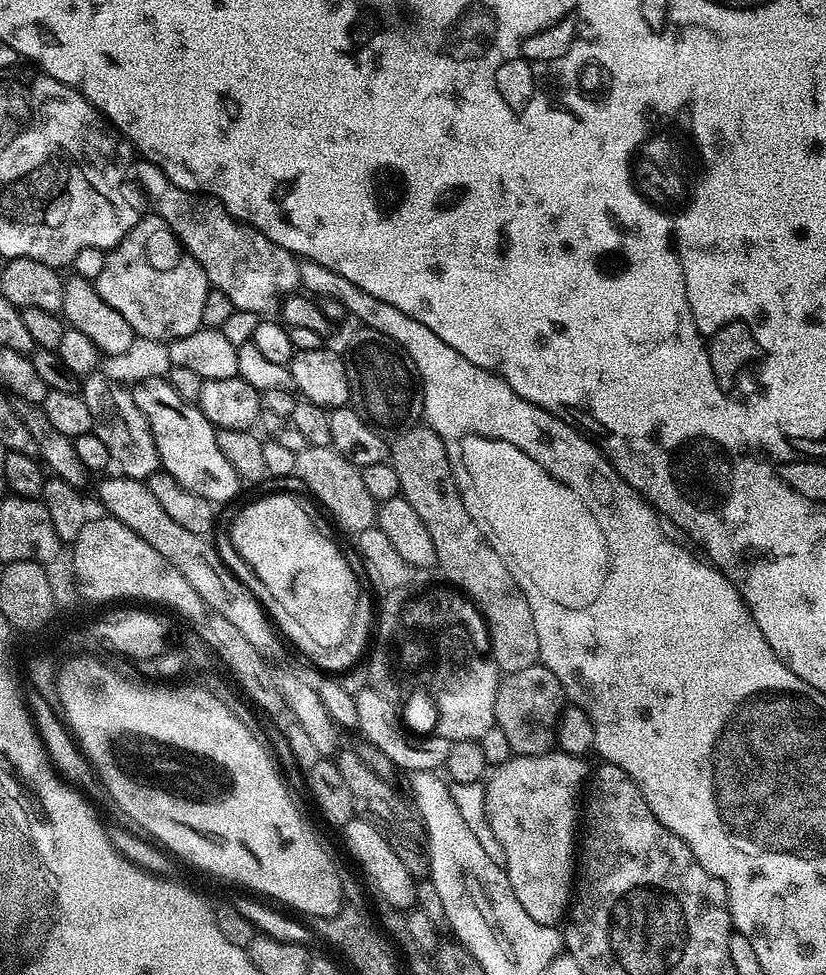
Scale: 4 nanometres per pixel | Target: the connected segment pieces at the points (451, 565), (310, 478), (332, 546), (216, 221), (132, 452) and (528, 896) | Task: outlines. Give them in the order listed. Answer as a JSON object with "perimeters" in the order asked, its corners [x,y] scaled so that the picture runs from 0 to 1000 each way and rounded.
{"perimeters":[[[[505,437],[483,444],[478,451],[472,459],[472,475],[477,482],[482,482],[484,509],[501,521],[519,544],[529,564],[530,583],[538,586],[544,595],[541,598],[570,615],[590,636],[594,676],[610,691],[646,683],[653,678],[654,668],[642,617],[637,609],[632,609],[627,597],[622,597],[622,589],[617,589],[610,573],[591,559],[591,553],[574,531],[569,531],[569,523],[564,523],[559,515],[535,449],[530,449],[524,439]]],[[[364,458],[358,466],[357,491],[364,492],[378,504],[379,511],[407,532],[408,539],[418,542],[423,548],[437,546],[456,536],[458,518],[443,504],[436,481],[414,470],[414,466],[409,466],[403,459]]],[[[320,509],[292,520],[281,533],[278,543],[283,564],[298,572],[298,576],[314,595],[318,606],[334,614],[334,619],[355,636],[357,643],[375,650],[380,658],[391,665],[403,665],[414,658],[419,646],[424,646],[424,634],[429,630],[432,613],[438,609],[433,603],[433,587],[421,579],[412,562],[378,534],[378,529],[354,509]]],[[[169,162],[162,168],[162,181],[172,192],[179,193],[188,221],[195,222],[206,236],[218,245],[222,254],[235,264],[260,298],[278,306],[282,317],[303,318],[316,326],[333,321],[344,305],[363,295],[363,273],[360,264],[341,252],[327,248],[301,230],[292,230],[257,201],[226,197],[211,191],[191,170]]],[[[113,384],[100,391],[99,405],[104,417],[109,419],[110,442],[123,449],[128,462],[133,462],[136,476],[145,479],[142,480],[144,487],[178,493],[182,486],[195,483],[191,457],[186,457],[186,445],[182,445],[177,425],[167,421],[167,412],[162,412],[159,401],[149,396],[146,391],[136,391],[125,384]]],[[[679,769],[650,775],[621,774],[613,783],[599,785],[586,804],[593,851],[598,851],[598,859],[603,859],[610,873],[608,889],[615,895],[622,921],[627,921],[632,933],[656,950],[674,951],[690,934],[690,924],[695,919],[695,891],[700,886],[700,826],[714,796],[709,781],[706,774],[694,775]]]]}

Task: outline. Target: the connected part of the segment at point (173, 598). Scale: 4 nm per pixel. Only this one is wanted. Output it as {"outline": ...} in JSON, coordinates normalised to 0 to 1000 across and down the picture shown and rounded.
{"outline":[[[119,531],[114,535],[104,535],[104,541],[94,547],[94,552],[86,555],[85,567],[87,570],[88,589],[96,604],[96,610],[103,615],[143,615],[138,617],[172,617],[167,615],[180,615],[184,619],[200,619],[213,628],[224,632],[224,637],[231,638],[237,632],[238,626],[247,618],[240,609],[235,609],[235,601],[211,585],[211,581],[182,556],[172,556],[157,539],[148,539],[148,535],[134,531]]]}

